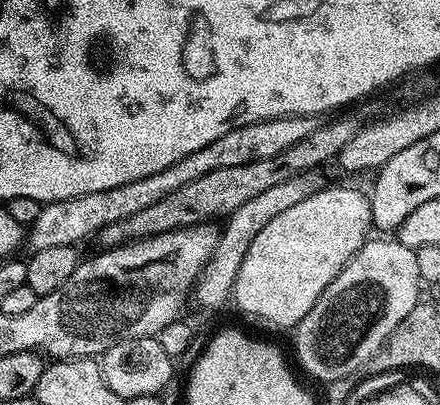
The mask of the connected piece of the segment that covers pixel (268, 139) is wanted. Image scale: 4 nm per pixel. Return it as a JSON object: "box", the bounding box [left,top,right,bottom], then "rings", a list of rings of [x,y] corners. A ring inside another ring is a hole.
{"box":[27,115,323,251],"rings":[[[317,115],[307,117],[272,117],[266,121],[247,123],[243,127],[235,127],[227,131],[215,143],[207,143],[207,147],[199,147],[199,151],[191,151],[179,163],[171,163],[171,167],[163,167],[155,175],[147,175],[147,179],[135,179],[135,183],[123,183],[121,187],[107,187],[107,191],[95,191],[91,195],[79,195],[62,201],[50,201],[42,204],[39,215],[27,229],[27,245],[32,251],[43,251],[47,247],[63,247],[64,245],[82,244],[84,237],[96,234],[107,223],[118,222],[143,207],[151,207],[163,199],[163,195],[171,195],[171,191],[179,191],[183,183],[208,175],[210,171],[219,171],[219,167],[239,167],[243,163],[251,163],[259,159],[277,157],[287,147],[295,147],[303,139],[311,135],[323,124]]]}

